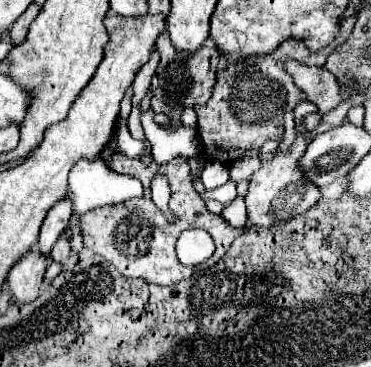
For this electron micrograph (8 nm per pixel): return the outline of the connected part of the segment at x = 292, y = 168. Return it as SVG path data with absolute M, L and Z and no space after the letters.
M296 120L296 140L292 142L290 148L274 152L270 158L262 160L262 168L252 174L248 182L248 192L246 192L246 208L248 208L248 218L256 226L272 226L274 222L286 222L294 218L300 212L306 212L310 206L314 206L320 200L320 188L314 186L312 182L306 180L304 172L300 170L298 162L304 156L310 140L304 136L306 126L304 120Z

